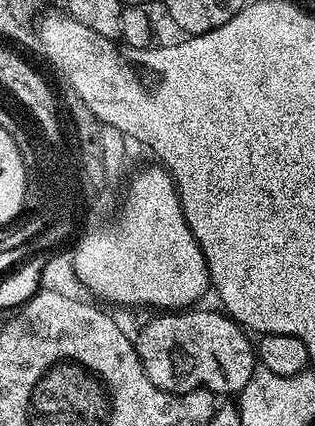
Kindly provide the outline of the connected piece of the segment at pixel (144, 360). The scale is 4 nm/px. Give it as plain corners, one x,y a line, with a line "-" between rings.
187,308
185,310
179,310
177,312
162,312
154,318
142,331
139,332
138,338
133,339
136,352
140,356
140,364
144,368
144,372
148,376
148,380
152,380
152,384
156,384
156,388
161,390
167,390
169,394
187,394
193,390
211,390
216,396
222,396
222,394
232,394
232,396
238,396
241,390
244,388
248,380
251,379
254,367
256,365
256,346
252,341
250,343
251,335
247,333
243,327
239,326
229,314
225,312
219,312
214,310
198,310
202,308

